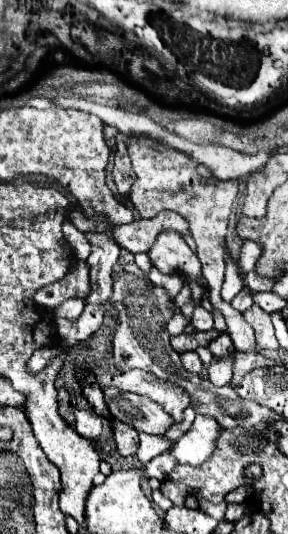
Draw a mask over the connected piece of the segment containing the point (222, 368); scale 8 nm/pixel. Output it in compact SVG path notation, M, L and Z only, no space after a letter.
M214 357L212 365L208 367L210 373L210 383L216 387L228 385L232 379L232 357Z

